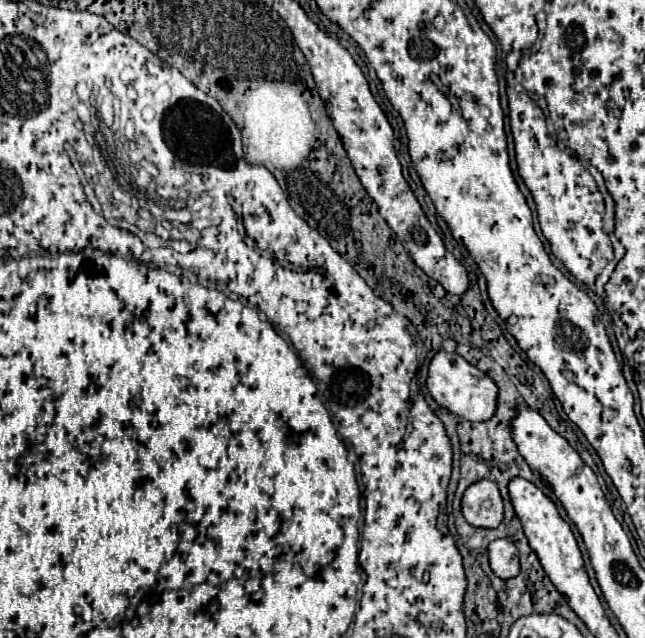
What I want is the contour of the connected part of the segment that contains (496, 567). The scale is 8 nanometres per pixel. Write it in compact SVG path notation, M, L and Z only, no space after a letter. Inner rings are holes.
M493 540L489 544L489 564L501 580L515 578L521 572L517 548L511 540Z

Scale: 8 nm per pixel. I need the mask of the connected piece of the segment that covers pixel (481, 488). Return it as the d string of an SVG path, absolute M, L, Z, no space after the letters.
M497 482L471 484L463 494L463 516L471 526L497 528L503 520L503 498Z

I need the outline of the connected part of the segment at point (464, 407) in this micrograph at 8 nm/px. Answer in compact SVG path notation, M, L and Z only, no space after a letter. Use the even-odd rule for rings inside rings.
M445 350L437 352L429 364L429 378L427 390L433 400L445 408L449 408L455 416L471 420L471 422L485 422L497 410L497 396L499 388L491 376L481 372L477 366L469 364L459 354L447 354Z

